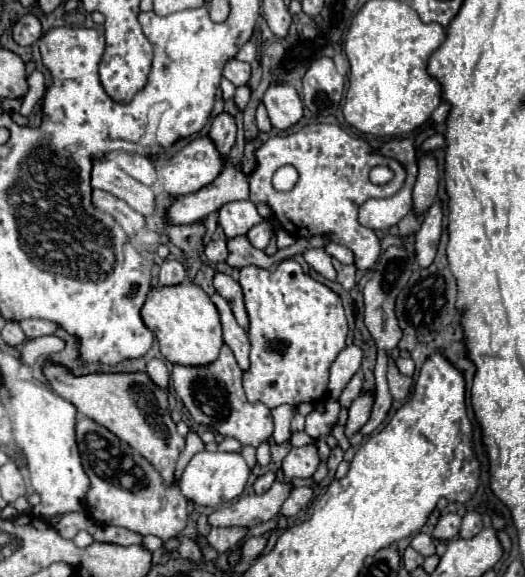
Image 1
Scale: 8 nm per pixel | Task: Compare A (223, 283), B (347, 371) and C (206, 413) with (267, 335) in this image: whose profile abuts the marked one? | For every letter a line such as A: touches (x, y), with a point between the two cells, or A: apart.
A: touches (244, 304)
B: touches (329, 370)
C: touches (246, 397)

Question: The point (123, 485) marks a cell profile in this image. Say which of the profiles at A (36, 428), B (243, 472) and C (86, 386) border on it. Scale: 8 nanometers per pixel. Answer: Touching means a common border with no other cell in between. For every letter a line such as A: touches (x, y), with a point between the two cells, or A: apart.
A: touches (81, 462)
B: touches (183, 494)
C: touches (130, 446)

